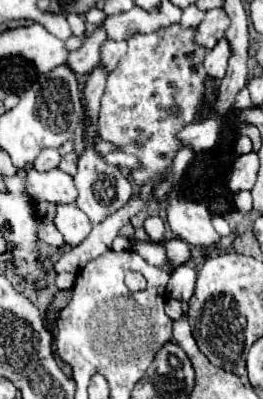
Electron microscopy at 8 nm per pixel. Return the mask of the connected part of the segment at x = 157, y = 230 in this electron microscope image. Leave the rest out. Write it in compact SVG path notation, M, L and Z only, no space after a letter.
M148 217L144 221L144 229L146 229L150 241L154 241L154 243L164 241L164 221L160 217Z

